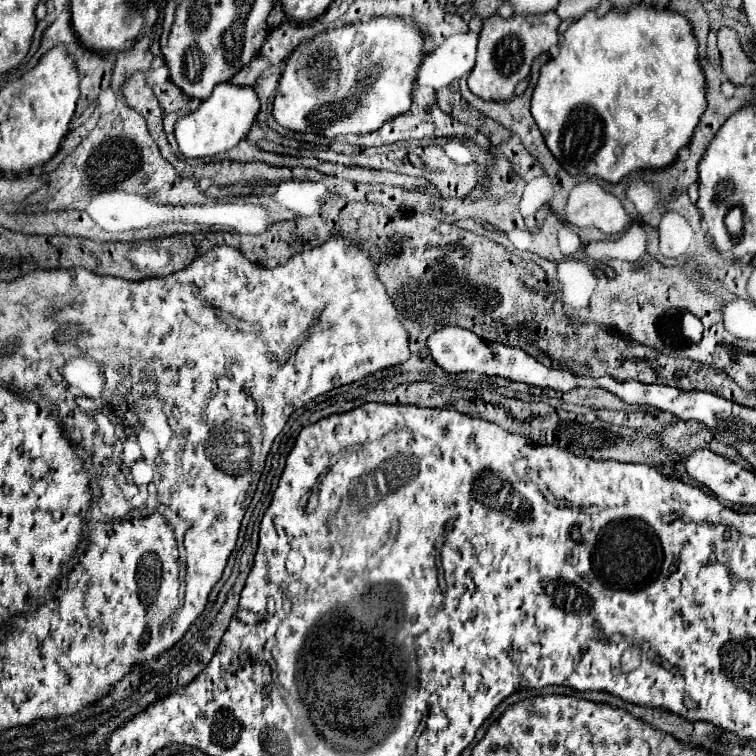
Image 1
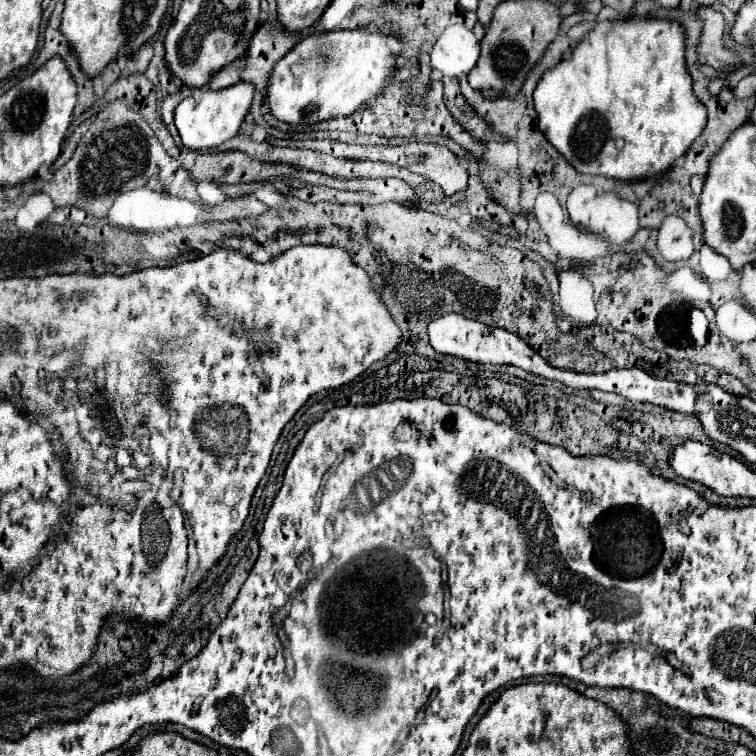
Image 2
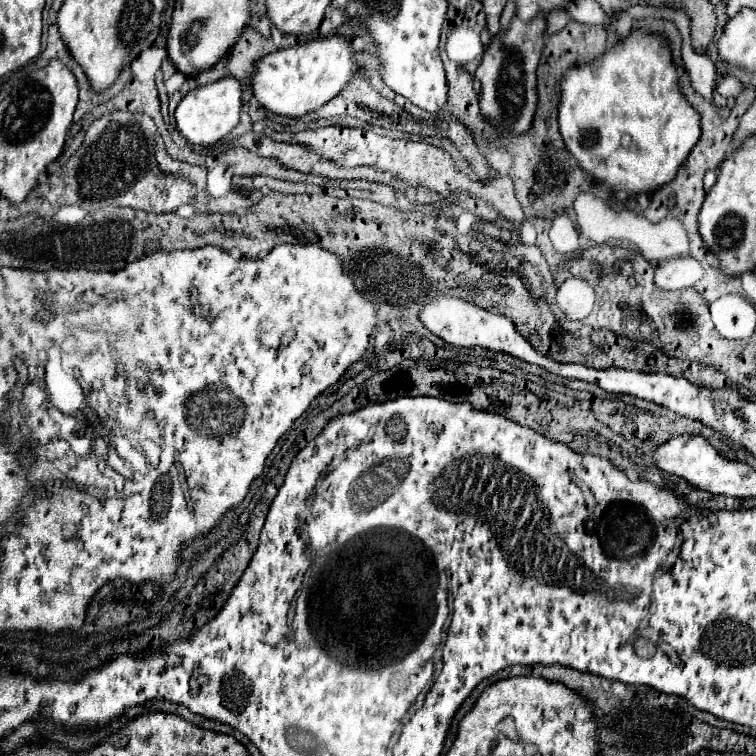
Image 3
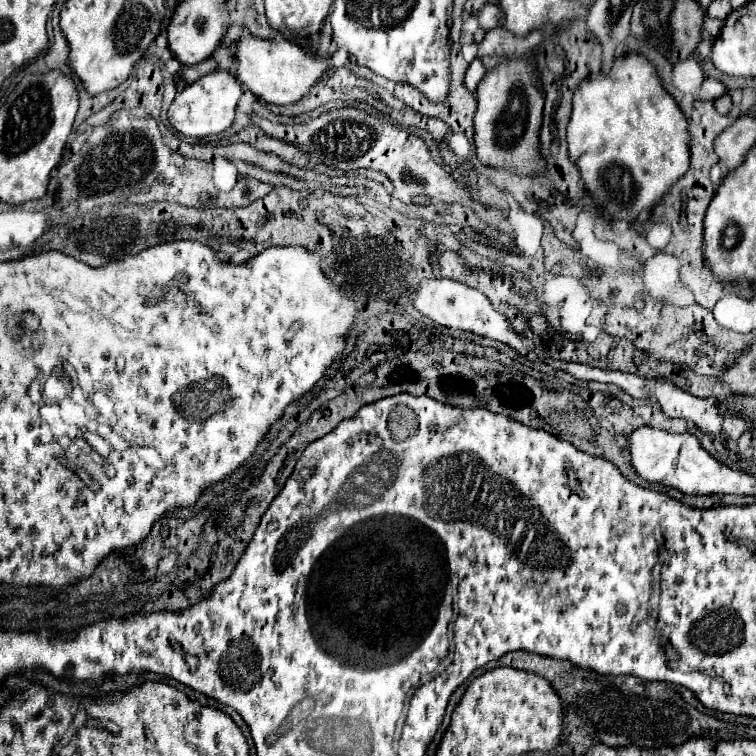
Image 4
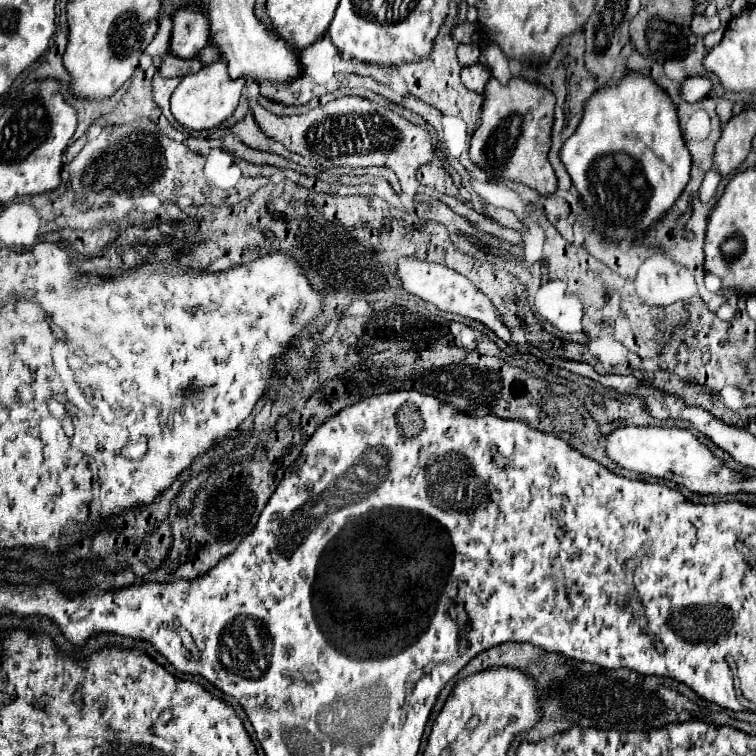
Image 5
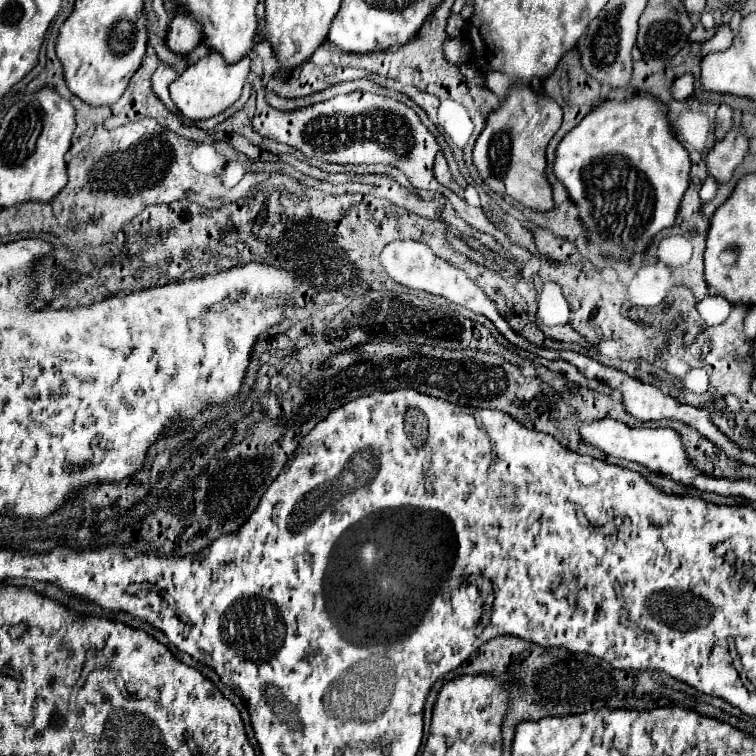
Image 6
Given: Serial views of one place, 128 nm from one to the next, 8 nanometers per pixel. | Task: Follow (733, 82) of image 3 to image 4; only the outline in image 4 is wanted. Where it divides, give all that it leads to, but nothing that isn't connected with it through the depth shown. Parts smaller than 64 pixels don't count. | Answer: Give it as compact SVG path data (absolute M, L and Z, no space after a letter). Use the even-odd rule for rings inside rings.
M704 78L704 82L700 84L698 92L696 92L696 98L698 100L716 100L720 96L726 94L726 88L720 80L712 80L712 78Z

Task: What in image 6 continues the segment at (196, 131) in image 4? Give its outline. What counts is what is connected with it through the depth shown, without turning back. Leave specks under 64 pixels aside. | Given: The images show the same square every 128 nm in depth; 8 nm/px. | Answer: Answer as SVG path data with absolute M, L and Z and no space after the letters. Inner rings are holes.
M210 52L208 56L200 58L196 64L190 64L170 84L170 96L186 118L206 120L224 112L228 106L232 106L240 98L248 70L250 70L250 56L244 56L244 60L238 60L236 64L228 64L220 54Z

